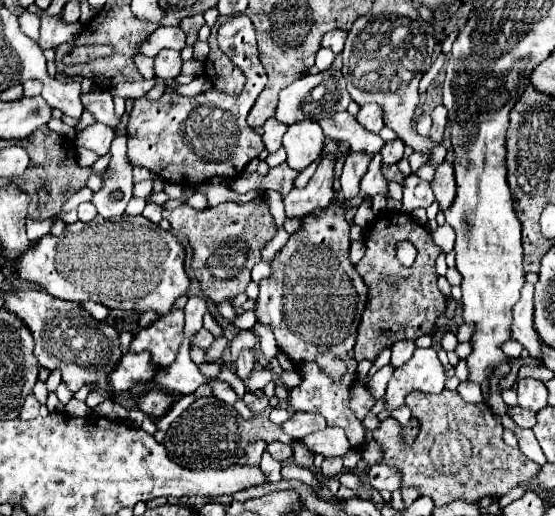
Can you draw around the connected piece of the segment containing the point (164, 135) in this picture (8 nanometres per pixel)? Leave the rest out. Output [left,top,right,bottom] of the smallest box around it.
[128,63,266,187]

